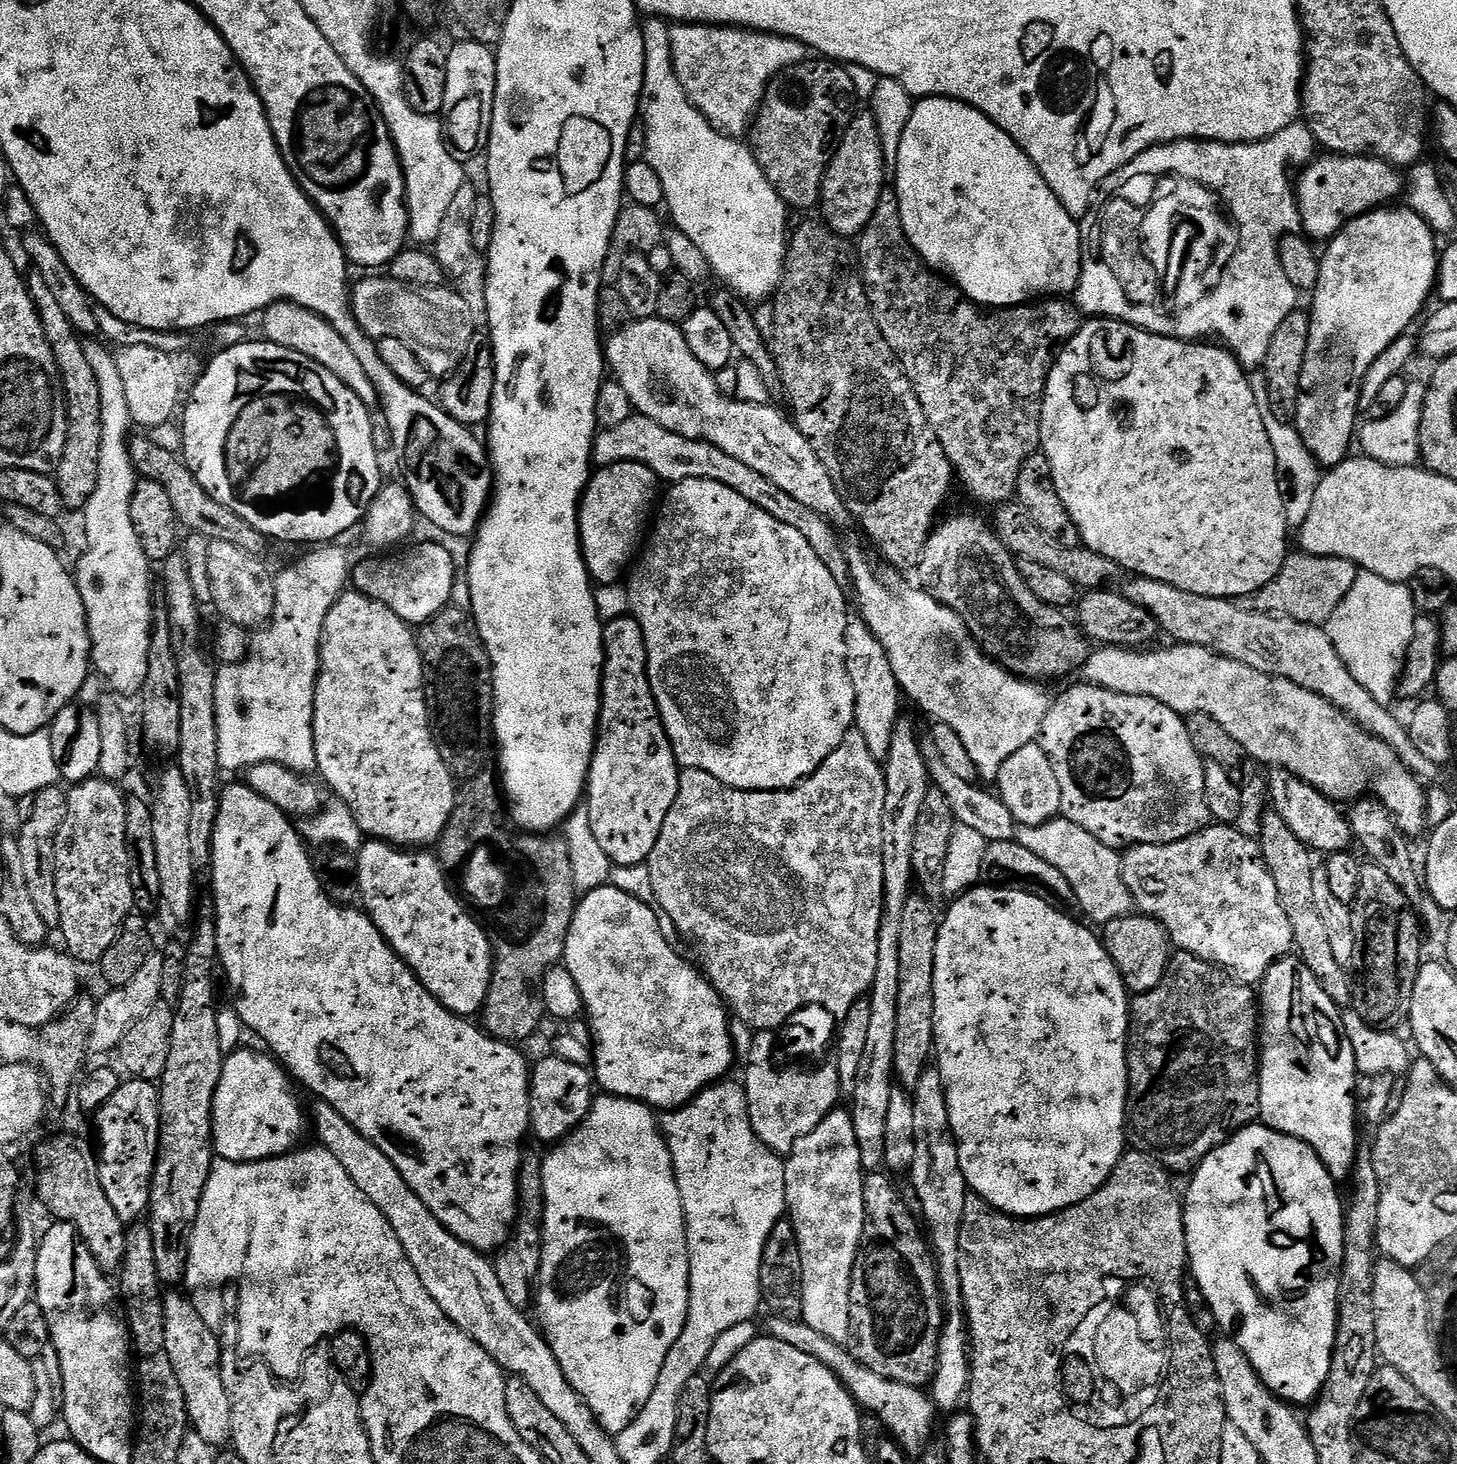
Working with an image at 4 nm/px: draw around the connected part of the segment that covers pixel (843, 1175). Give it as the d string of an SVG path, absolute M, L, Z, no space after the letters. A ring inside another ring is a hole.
M820 1128L810 1130L787 1153L784 1165L784 1177L788 1187L787 1215L790 1217L792 1231L796 1233L796 1244L800 1247L800 1310L802 1322L810 1330L843 1345L852 1331L853 1317L850 1315L850 1297L852 1295L852 1270L856 1266L856 1257L860 1250L862 1231L862 1192L858 1180L852 1175L858 1169L855 1155L847 1156L844 1148L836 1144L832 1132Z

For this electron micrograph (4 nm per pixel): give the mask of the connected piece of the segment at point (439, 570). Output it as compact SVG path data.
M420 544L417 548L412 548L409 552L404 552L400 560L396 554L388 554L385 560L364 560L360 565L353 567L350 572L350 580L355 591L363 592L372 600L376 600L382 606L394 610L398 618L402 618L409 626L423 626L430 620L435 620L437 616L445 611L448 599L452 596L452 591L456 588L456 560L440 544Z

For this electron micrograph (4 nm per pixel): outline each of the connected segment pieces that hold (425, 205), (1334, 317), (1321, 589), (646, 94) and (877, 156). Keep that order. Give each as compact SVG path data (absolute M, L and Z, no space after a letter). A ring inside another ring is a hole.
M418 114L416 120L392 120L391 126L386 128L386 131L396 146L400 166L404 169L404 195L408 201L408 235L411 243L428 246L439 238L442 220L447 214L450 202L454 199L454 194L466 183L466 176L463 166L460 165L463 163L457 159L444 138L443 123L434 116L427 116L424 120L420 120L421 117L422 114Z
M1381 206L1354 216L1331 240L1319 257L1316 287L1311 289L1312 312L1308 330L1311 359L1329 356L1332 360L1353 360L1367 366L1381 356L1394 341L1401 339L1412 319L1424 308L1434 288L1437 270L1437 237L1428 222L1409 207Z
M1289 555L1280 573L1253 596L1237 596L1234 603L1238 610L1261 612L1264 616L1279 616L1281 620L1293 620L1303 624L1323 625L1334 610L1346 598L1350 586L1358 575L1356 565L1333 556Z
M664 35L657 40L649 39L644 46L644 91L642 93L642 124L644 120L644 128L648 131L648 141L645 142L644 148L648 151L646 162L654 170L654 174L658 174L658 178L662 182L662 190L664 191L664 204L668 212L672 215L675 231L681 232L690 238L690 242L694 242L694 246L698 246L698 250L702 250L702 254L706 258L708 267L713 277L717 276L721 280L721 285L727 286L731 291L735 292L741 300L745 302L764 302L775 293L780 287L780 280L784 276L784 257L788 254L788 241L790 239L790 224L788 228L788 215L790 209L785 204L784 199L774 190L774 186L766 178L766 174L762 170L762 166L758 166L756 155L753 154L751 147L747 143L741 142L739 139L725 136L723 132L716 131L712 127L712 123L705 118L699 110L688 100L688 95L682 90L682 86L676 77L676 71L672 69L672 50L669 39Z
M868 110L858 112L845 126L844 134L840 137L836 150L832 154L832 161L828 163L824 185L820 187L819 207L824 208L823 223L845 238L859 237L864 231L886 186L883 148L880 145L875 118Z

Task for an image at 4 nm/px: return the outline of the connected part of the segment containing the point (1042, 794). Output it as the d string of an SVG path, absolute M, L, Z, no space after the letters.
M1032 742L1032 744L1022 745L1021 748L1015 748L1013 747L999 761L1000 773L996 776L997 789L995 788L995 791L1008 811L1008 816L1013 821L1017 820L1017 825L1037 828L1045 824L1047 820L1057 819L1061 815L1060 785L1056 783L1052 764L1039 743Z

